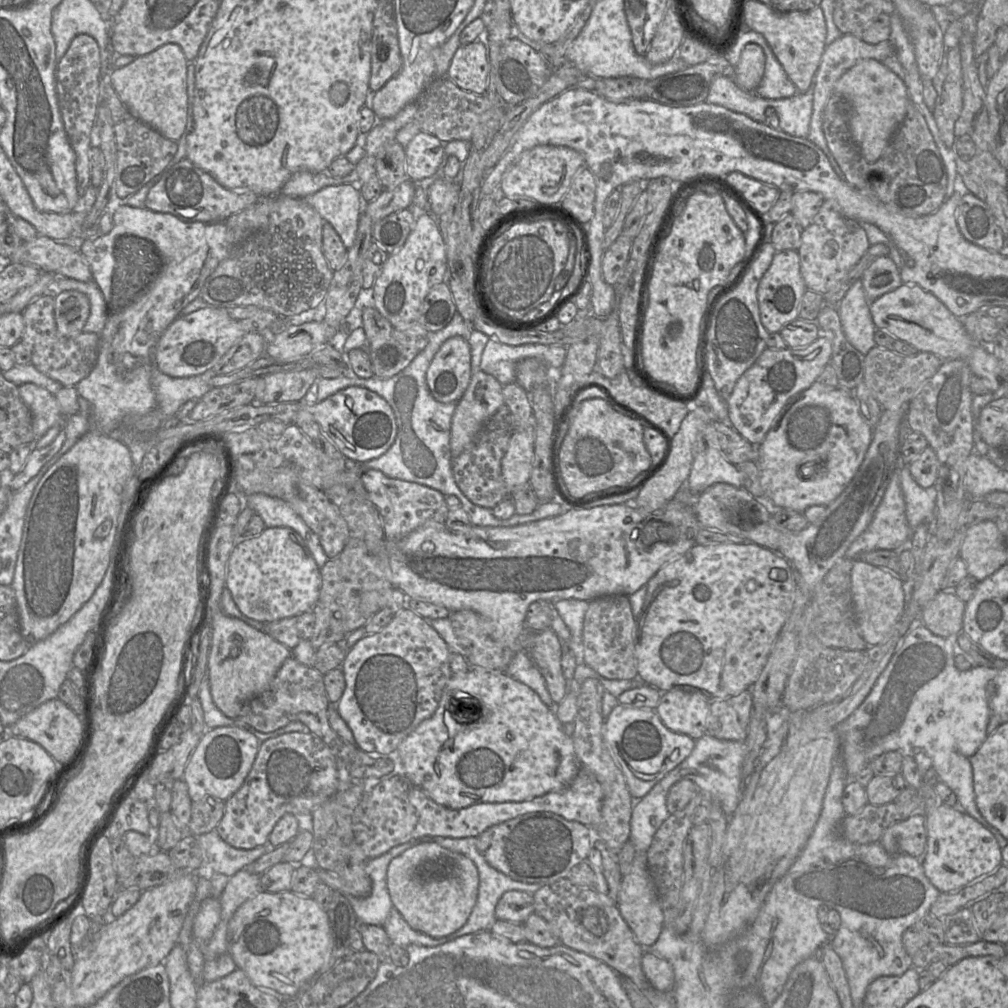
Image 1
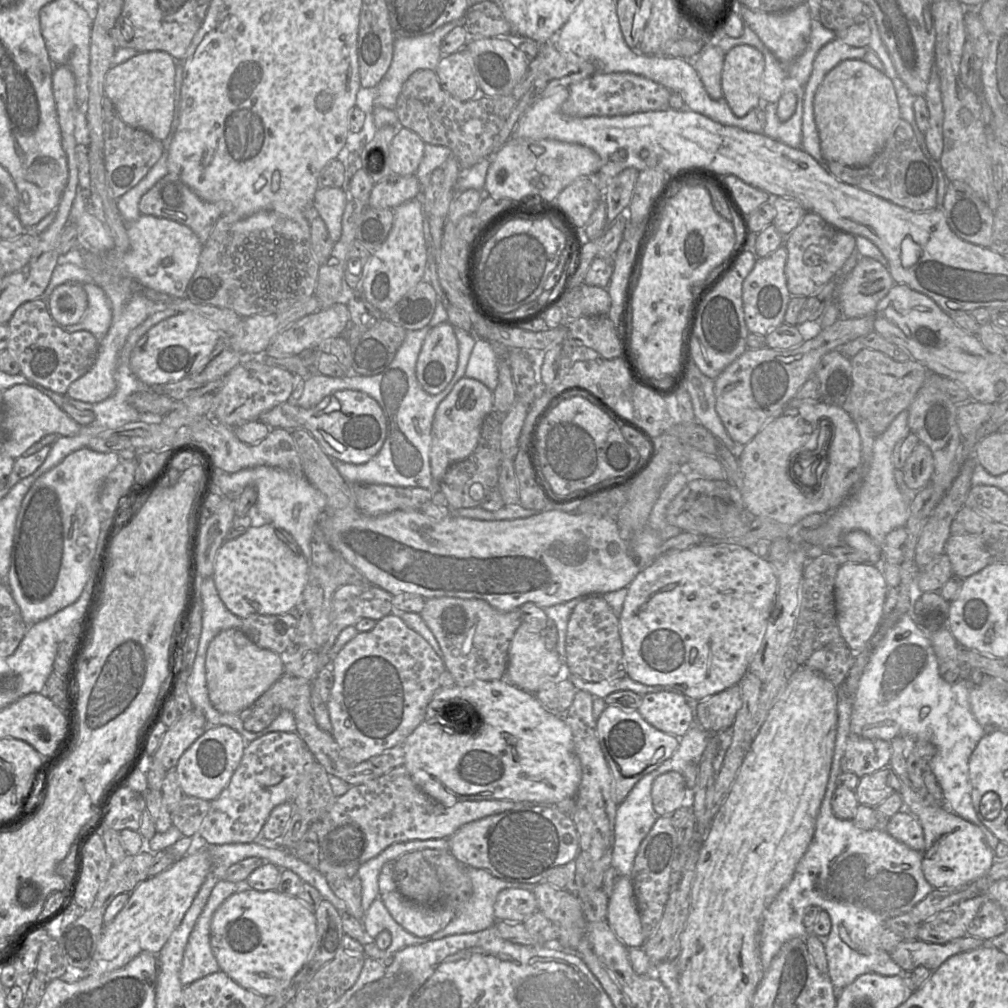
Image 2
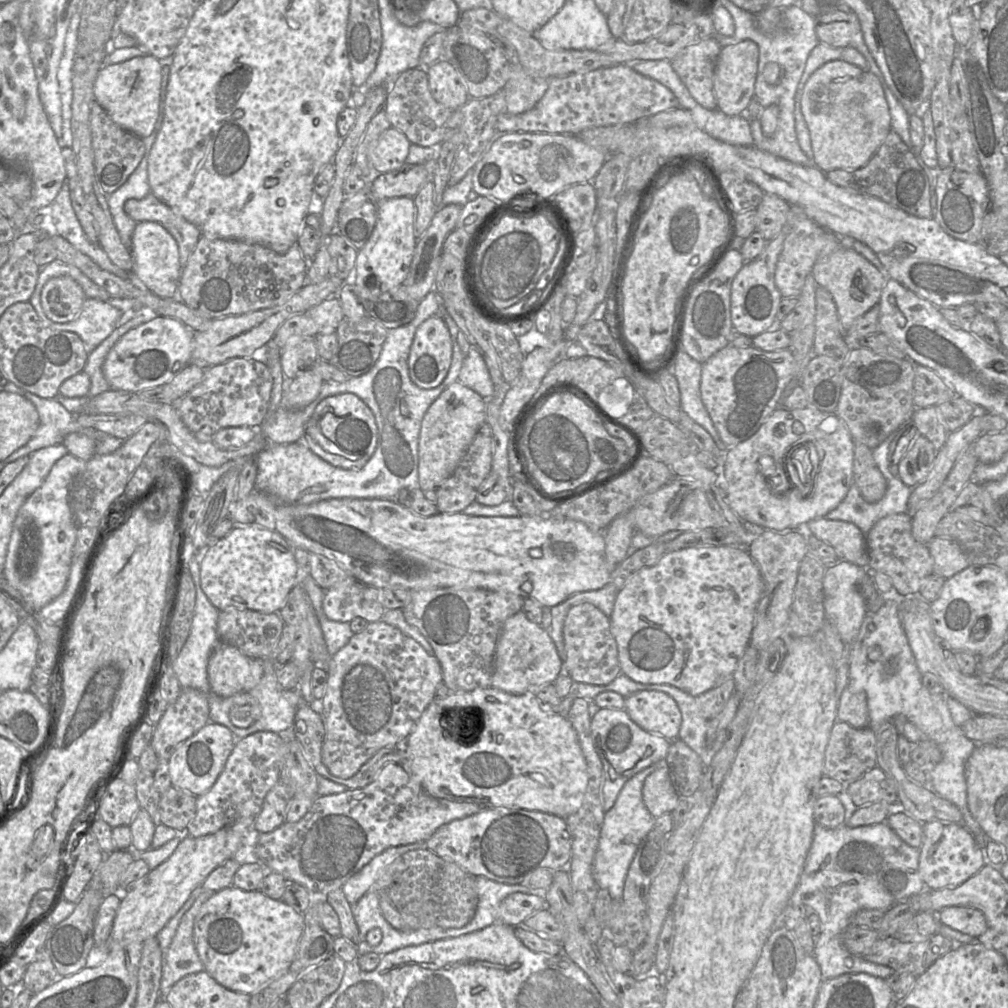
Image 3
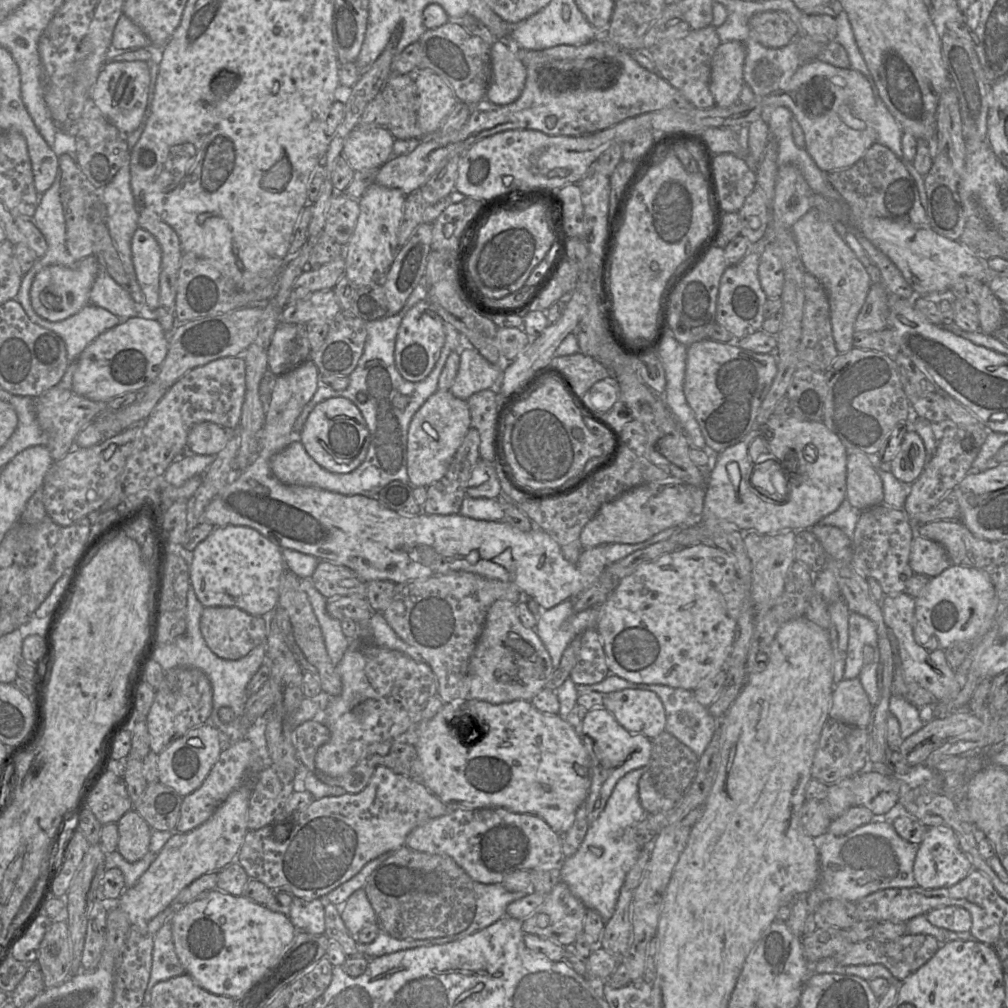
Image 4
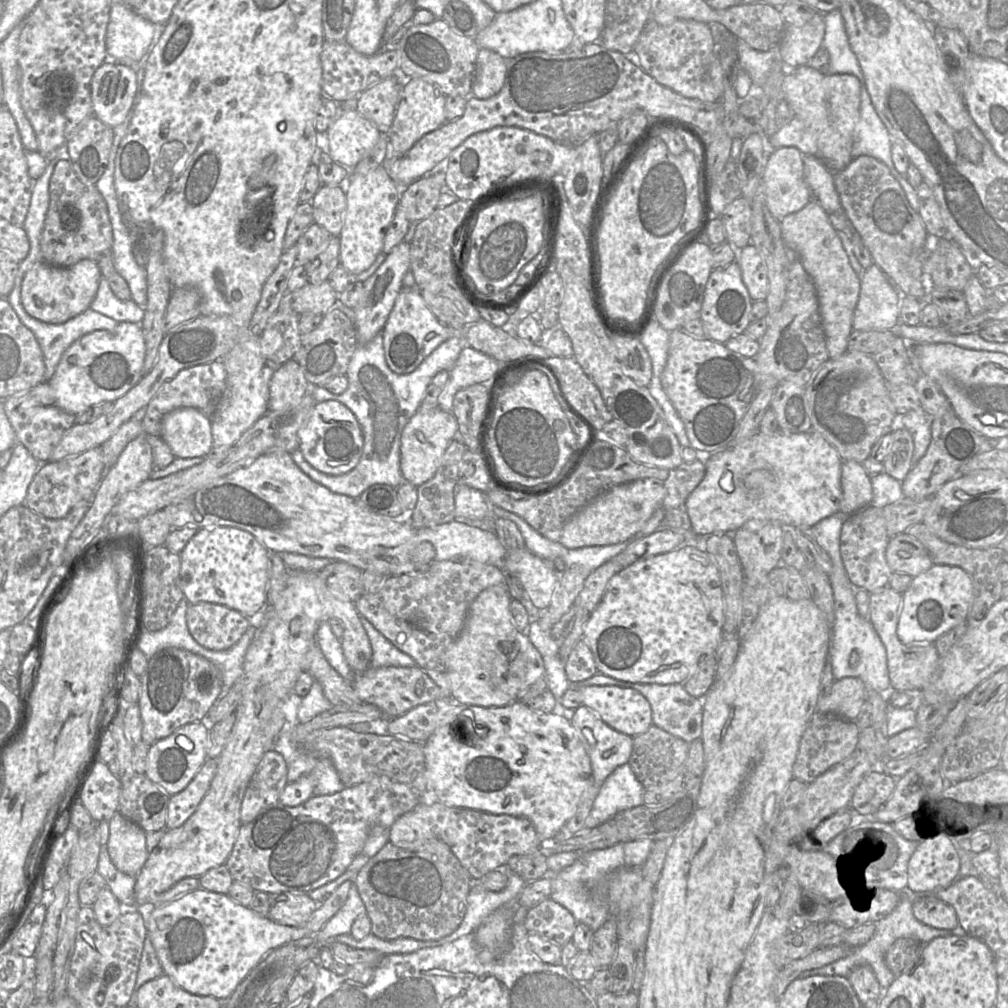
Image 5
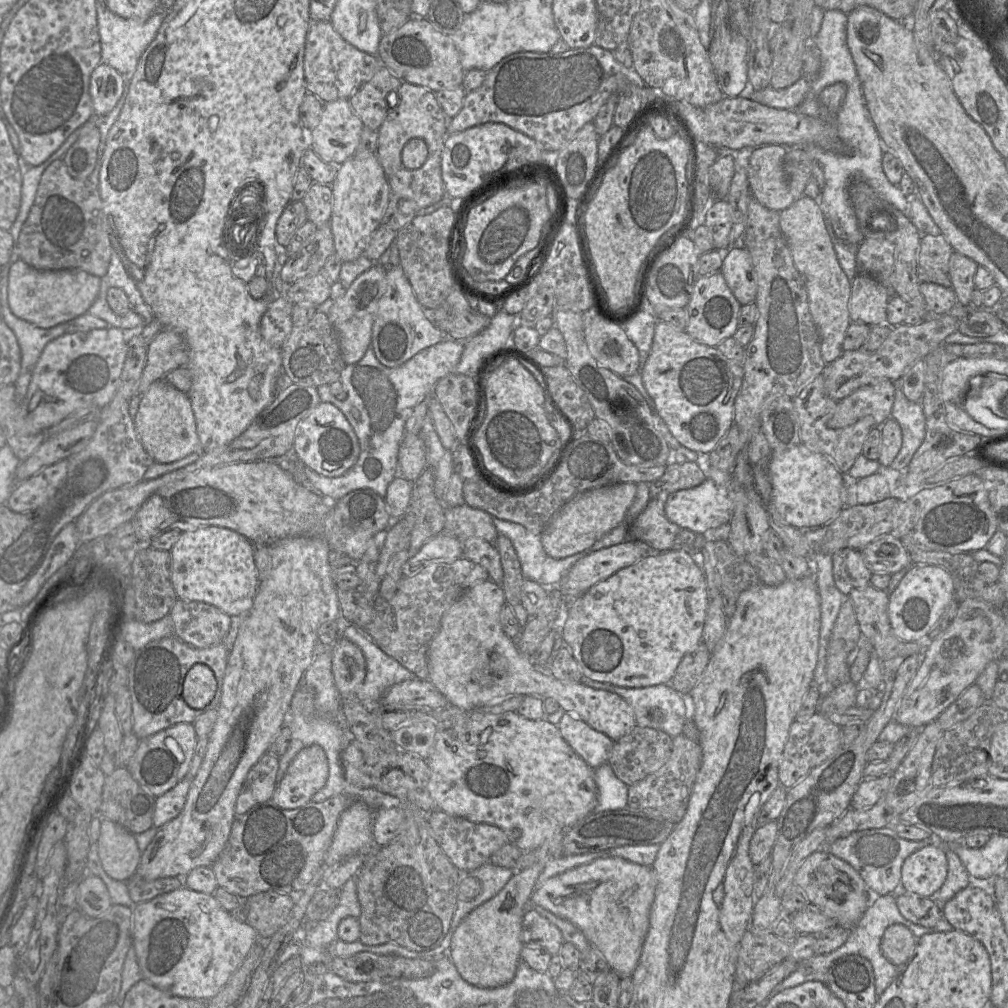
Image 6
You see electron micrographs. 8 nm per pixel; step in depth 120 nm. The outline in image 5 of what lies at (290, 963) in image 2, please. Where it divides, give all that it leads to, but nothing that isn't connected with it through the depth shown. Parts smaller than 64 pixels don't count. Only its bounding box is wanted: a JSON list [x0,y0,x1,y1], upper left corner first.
[145,881,351,1001]

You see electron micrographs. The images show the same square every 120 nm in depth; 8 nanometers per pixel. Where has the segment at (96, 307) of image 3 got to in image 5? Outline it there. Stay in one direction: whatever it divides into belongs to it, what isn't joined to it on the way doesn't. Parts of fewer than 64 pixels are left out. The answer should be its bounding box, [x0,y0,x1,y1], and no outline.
[7,270,117,381]

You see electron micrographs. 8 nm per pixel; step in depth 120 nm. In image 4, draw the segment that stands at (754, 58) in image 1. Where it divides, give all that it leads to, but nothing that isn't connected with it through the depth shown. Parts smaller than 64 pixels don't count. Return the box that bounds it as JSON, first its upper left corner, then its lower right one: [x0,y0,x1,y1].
[709,41,745,107]

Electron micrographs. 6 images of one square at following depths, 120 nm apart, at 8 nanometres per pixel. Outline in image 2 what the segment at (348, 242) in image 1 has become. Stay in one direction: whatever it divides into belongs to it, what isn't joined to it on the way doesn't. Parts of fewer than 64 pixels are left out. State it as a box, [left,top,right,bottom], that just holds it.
[313,187,349,242]

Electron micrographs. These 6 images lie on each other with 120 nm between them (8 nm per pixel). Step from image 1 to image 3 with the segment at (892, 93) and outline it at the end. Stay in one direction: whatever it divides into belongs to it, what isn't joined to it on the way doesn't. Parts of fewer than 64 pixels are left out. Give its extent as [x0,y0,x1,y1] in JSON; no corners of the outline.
[801,59,891,173]

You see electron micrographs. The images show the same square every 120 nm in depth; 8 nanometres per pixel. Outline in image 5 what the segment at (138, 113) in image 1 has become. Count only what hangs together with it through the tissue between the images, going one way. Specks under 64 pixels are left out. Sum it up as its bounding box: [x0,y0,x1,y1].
[90,61,138,127]

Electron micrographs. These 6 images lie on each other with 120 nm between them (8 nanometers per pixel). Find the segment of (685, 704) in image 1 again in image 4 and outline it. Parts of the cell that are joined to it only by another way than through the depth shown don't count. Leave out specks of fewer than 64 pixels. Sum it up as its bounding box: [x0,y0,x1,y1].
[602,689,665,739]

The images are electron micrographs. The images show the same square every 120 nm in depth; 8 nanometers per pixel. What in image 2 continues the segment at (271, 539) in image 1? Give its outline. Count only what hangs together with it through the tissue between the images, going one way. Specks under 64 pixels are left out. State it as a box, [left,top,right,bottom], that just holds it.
[214,524,310,619]

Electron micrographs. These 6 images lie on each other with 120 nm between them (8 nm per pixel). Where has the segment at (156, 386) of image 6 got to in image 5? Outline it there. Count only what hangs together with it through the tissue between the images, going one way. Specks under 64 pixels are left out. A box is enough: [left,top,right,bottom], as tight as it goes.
[160,407,212,458]

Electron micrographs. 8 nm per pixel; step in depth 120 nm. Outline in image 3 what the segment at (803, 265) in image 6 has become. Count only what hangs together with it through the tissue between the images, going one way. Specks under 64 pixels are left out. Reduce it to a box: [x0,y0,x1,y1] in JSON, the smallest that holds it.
[811,247,887,334]

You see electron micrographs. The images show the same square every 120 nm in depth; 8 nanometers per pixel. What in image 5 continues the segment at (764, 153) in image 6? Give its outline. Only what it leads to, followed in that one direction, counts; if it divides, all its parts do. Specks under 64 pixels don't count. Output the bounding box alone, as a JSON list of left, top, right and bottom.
[763,147,810,222]

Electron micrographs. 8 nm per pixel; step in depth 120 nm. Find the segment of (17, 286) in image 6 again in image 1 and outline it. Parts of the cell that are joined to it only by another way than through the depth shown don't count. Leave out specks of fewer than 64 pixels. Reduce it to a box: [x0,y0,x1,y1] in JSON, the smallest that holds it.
[54,290,90,337]

